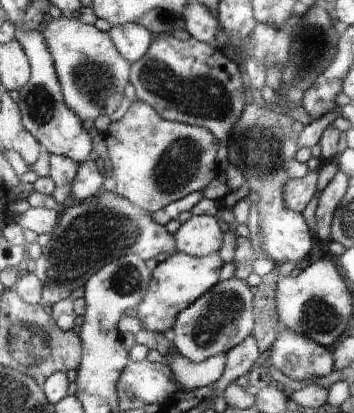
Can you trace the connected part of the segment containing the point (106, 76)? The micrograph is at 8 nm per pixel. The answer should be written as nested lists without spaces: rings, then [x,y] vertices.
[[[63,16],[44,21],[41,30],[54,56],[64,102],[83,121],[111,115],[123,101],[123,90],[130,81],[130,62],[118,52],[110,34],[99,30],[95,24]]]

